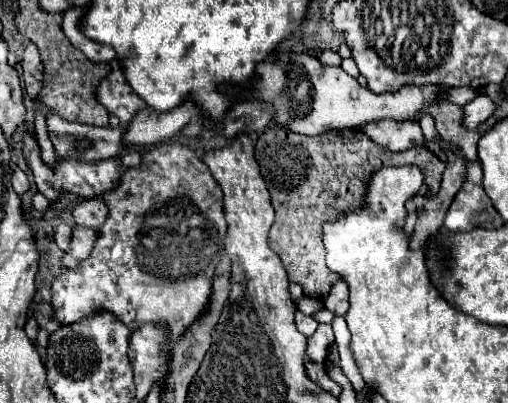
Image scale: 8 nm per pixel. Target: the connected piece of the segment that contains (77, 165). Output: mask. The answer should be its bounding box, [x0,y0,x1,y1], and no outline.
[24,135,122,201]

